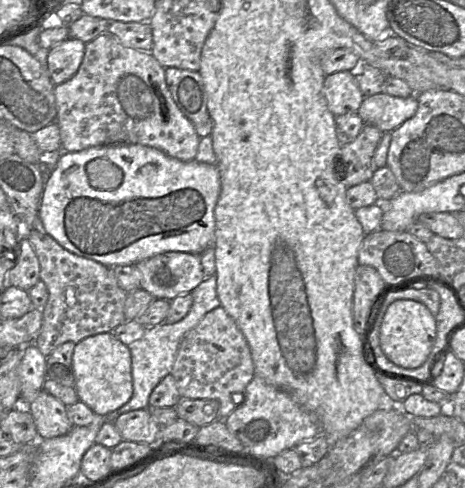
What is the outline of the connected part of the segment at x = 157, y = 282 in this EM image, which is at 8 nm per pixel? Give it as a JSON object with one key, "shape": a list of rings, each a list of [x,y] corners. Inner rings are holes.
{"shape":[[[166,252],[140,261],[136,267],[141,274],[140,288],[156,299],[173,300],[191,293],[205,279],[200,254]]]}

